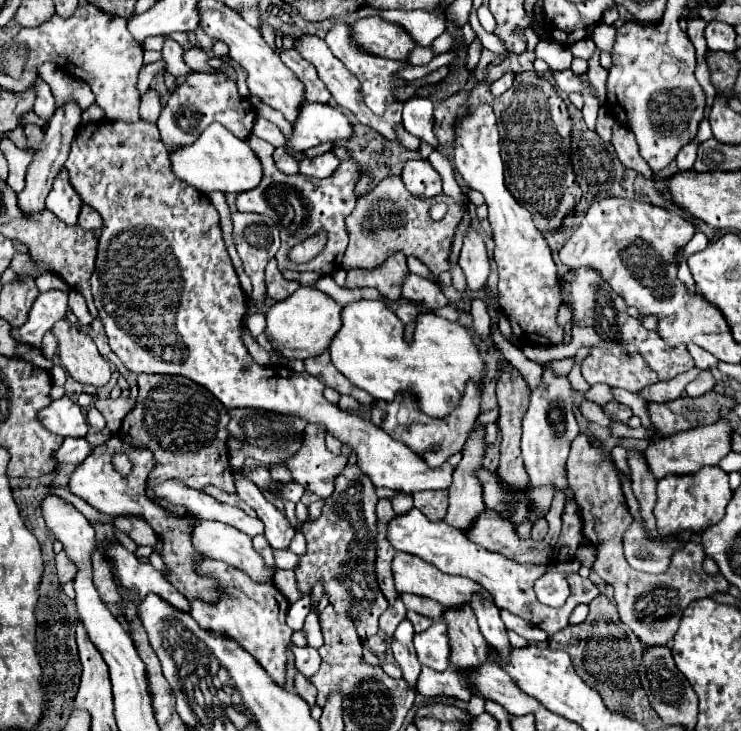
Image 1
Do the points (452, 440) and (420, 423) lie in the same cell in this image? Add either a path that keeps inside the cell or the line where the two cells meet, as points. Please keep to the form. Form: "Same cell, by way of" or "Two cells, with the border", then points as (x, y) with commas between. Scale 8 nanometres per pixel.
Same cell, by way of (427, 429)

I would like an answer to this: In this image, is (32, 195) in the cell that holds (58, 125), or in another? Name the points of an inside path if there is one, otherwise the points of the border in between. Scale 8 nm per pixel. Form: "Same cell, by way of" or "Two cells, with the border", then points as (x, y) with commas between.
Same cell, by way of (44, 160)

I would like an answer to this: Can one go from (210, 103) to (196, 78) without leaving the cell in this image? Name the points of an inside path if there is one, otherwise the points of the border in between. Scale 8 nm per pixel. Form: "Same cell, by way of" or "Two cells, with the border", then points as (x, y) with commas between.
Same cell, by way of (209, 106)

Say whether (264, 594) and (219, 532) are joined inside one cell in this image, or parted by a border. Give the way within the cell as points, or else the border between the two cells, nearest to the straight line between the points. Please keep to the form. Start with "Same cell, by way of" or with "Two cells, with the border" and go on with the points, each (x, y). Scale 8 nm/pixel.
Two cells, with the border (202, 557), (224, 561), (224, 563), (228, 563), (228, 565), (248, 573), (254, 581), (271, 581)

